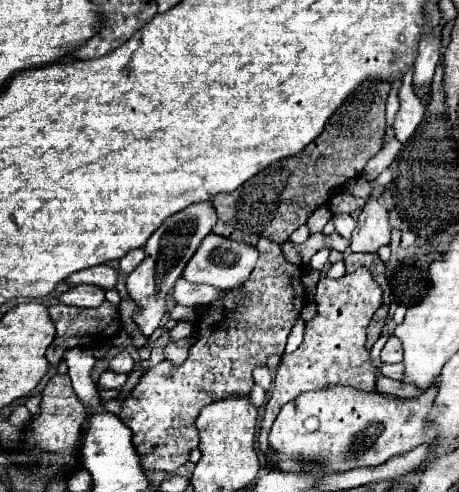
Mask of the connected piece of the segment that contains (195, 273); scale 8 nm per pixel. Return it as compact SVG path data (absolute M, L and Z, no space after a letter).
M209 234L203 238L201 246L197 248L197 252L193 254L193 258L189 260L189 264L183 270L183 278L187 282L195 282L195 284L211 284L215 288L221 290L229 290L239 286L253 270L257 260L257 250L251 248L245 242L235 242L229 238L223 238L219 234Z

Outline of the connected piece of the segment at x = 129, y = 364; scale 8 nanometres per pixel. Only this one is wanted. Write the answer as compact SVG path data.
M121 350L117 356L111 358L111 362L109 362L109 370L129 374L129 372L133 370L134 364L135 361L131 358L131 354L129 354L127 350Z

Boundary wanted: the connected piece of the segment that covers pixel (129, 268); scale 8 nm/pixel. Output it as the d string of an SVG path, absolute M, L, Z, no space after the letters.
M133 248L133 250L129 250L129 252L121 258L121 270L123 270L125 274L131 274L141 260L143 260L143 248Z

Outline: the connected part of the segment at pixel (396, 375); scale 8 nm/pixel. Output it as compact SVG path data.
M381 364L379 366L379 374L393 378L393 380L401 380L403 376L403 366L401 364Z

